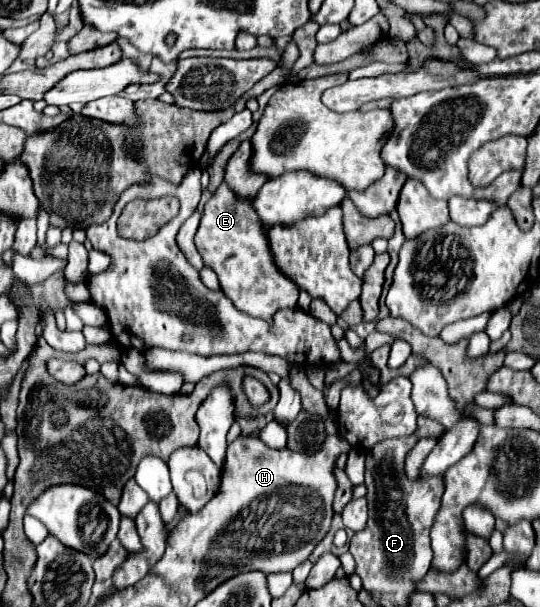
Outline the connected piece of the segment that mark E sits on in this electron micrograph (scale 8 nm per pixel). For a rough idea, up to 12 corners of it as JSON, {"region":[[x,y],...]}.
{"region":[[224,182],[196,248],[250,316],[294,308],[300,288],[272,264],[268,228]]}

